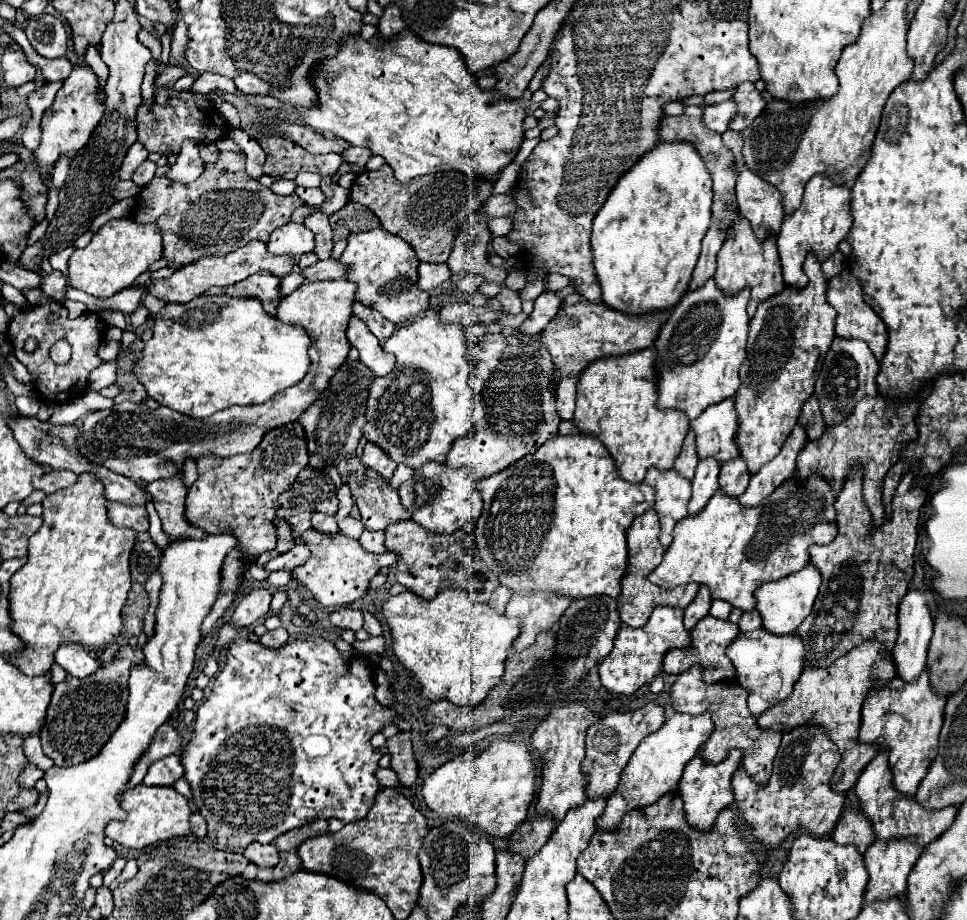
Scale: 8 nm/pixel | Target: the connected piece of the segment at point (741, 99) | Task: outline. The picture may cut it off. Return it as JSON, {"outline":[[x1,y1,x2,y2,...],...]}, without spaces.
{"outline":[[744,81,736,87,736,93,734,93,734,101,738,105,738,115,736,119,732,121,730,129,736,129,736,131,742,131,746,129,748,125,752,125,752,121,764,111,766,107,766,101,762,99,760,91,754,87,752,81]]}

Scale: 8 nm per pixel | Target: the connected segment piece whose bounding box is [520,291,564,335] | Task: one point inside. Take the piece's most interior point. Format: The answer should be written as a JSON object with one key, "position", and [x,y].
{"position":[546,306]}

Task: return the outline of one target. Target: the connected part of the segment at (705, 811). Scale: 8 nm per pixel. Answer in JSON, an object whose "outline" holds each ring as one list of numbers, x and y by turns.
{"outline":[[730,749,728,755,724,757,724,761,720,761,720,763,704,761,702,753,696,753,692,757,692,761,686,765,684,775,678,783,678,793,684,801,684,809,688,813,688,821,692,821,692,825,696,825,698,829,710,829,712,821,716,819,716,813,734,801,732,773,740,767,740,761,742,761,740,749]]}

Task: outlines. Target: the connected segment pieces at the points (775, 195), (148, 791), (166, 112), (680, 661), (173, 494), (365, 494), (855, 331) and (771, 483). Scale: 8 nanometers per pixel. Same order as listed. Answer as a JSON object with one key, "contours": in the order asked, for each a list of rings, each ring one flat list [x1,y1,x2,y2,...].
{"contours":[[[744,169,736,181,736,199,740,207,740,215,746,217,756,229,756,237,768,237,768,233,780,231,780,221,784,217,784,205,780,191,752,173]],[[144,783,128,789,124,799,120,799,128,817,126,821,110,821,106,825,106,835,128,849,144,849,160,841,186,835,190,831,190,807,188,799,180,795,174,787,148,787]],[[184,91,184,93,170,93,170,99,164,107,154,105,154,109,148,109,146,105,140,105,138,109,138,141,148,149,156,153,168,155,168,151,180,151,180,145,184,139,194,139,198,143,216,141,224,135,224,129,220,125,222,113,214,103,210,103,204,95]],[[706,615,704,619,698,621,698,625,690,631,692,633,692,643,688,649,670,649,664,657,664,671,666,673,682,673,686,669,690,669,692,665,702,665,702,677,706,683,724,683,724,681,732,681,736,677,734,665,732,661,726,657,726,647,740,635,740,629,736,623,732,623,730,619,716,619,712,615]],[[178,469,170,479,158,479,148,485,148,493,154,499,154,507,162,519,168,539,172,537,204,537,202,527,194,527,186,519,186,495,188,487,184,485,184,471]],[[366,469,364,483,358,483,356,475,350,475,348,487,352,489,352,497,366,529,384,531,386,525,396,519,410,519,410,511,400,503,398,489,394,489,390,481,374,469]],[[844,271,838,277,832,277,828,281,828,303,838,311,838,319,836,319,836,335,838,337,854,337,854,339,862,339,870,345,872,353,878,357,878,361,882,359,884,351,886,351,886,325,884,321,874,313,874,309,870,305,864,305,864,289,862,283,850,273]],[[796,423,786,443,782,445,782,451,770,463,762,465,758,473,750,477,750,485,738,497,738,501,742,505,756,505,764,497,768,497,768,493,772,493,772,489,776,489,780,481,786,481,786,477,790,477,796,467,796,457,798,457,798,451,804,447,804,441,808,441,808,435,804,433,804,427]]]}

